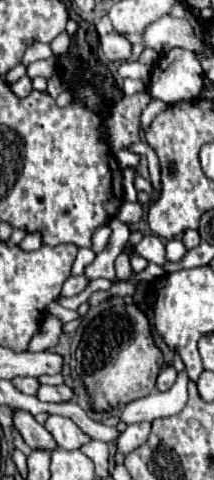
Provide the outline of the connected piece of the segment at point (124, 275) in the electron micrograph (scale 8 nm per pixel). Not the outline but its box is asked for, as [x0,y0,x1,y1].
[116,251,132,281]

